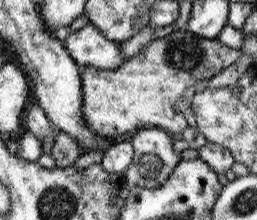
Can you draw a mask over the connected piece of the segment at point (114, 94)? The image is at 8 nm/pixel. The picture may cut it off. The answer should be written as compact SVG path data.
M180 30L173 31L164 38L156 38L145 46L139 55L123 61L123 65L115 71L100 70L93 66L86 67L81 75L82 92L85 96L82 112L86 123L96 135L109 141L125 138L141 128L148 127L158 127L172 135L177 132L179 137L179 132L187 128L187 120L183 118L183 114L175 112L175 104L181 98L183 90L189 86L194 87L197 82L209 81L221 70L224 71L237 60L239 61L241 56L241 50L231 49L217 39L202 38L188 30Z

